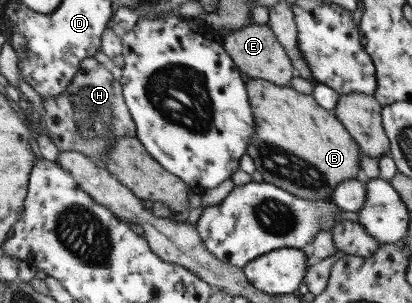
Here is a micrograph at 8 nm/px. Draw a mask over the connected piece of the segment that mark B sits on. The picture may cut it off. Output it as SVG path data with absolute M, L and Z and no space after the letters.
M247 79L247 98L255 110L255 138L246 155L253 158L263 182L296 198L320 200L330 197L339 182L359 178L359 146L335 115L321 108L311 95L264 81Z

